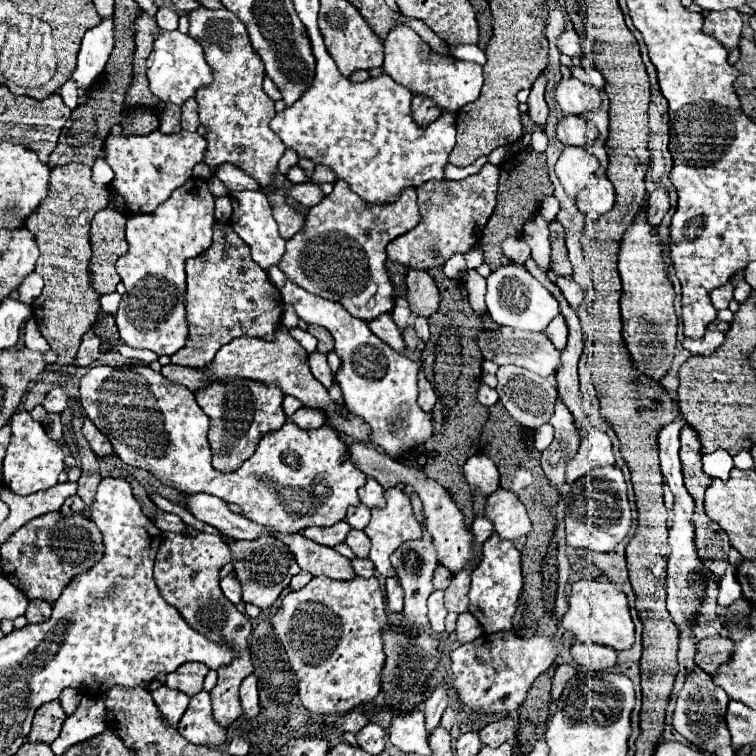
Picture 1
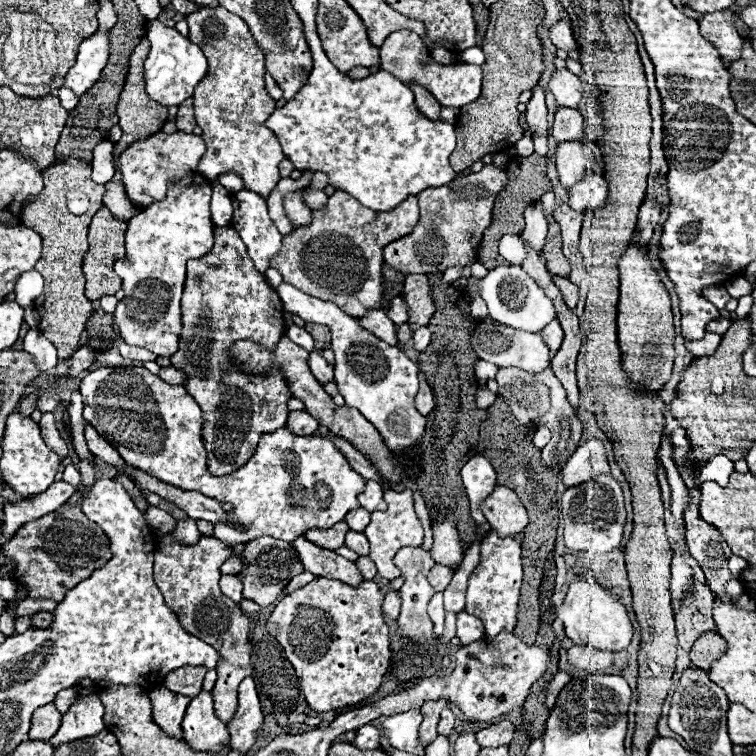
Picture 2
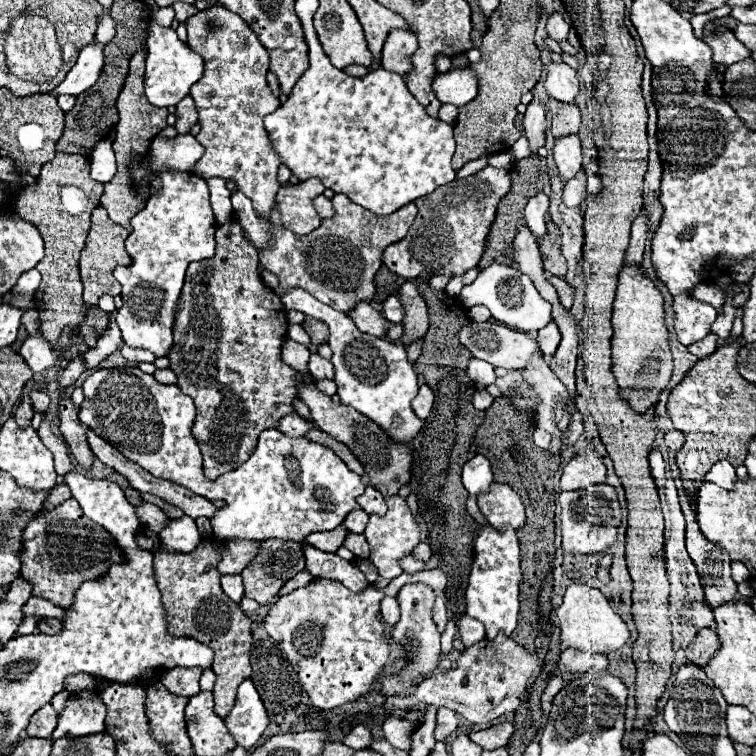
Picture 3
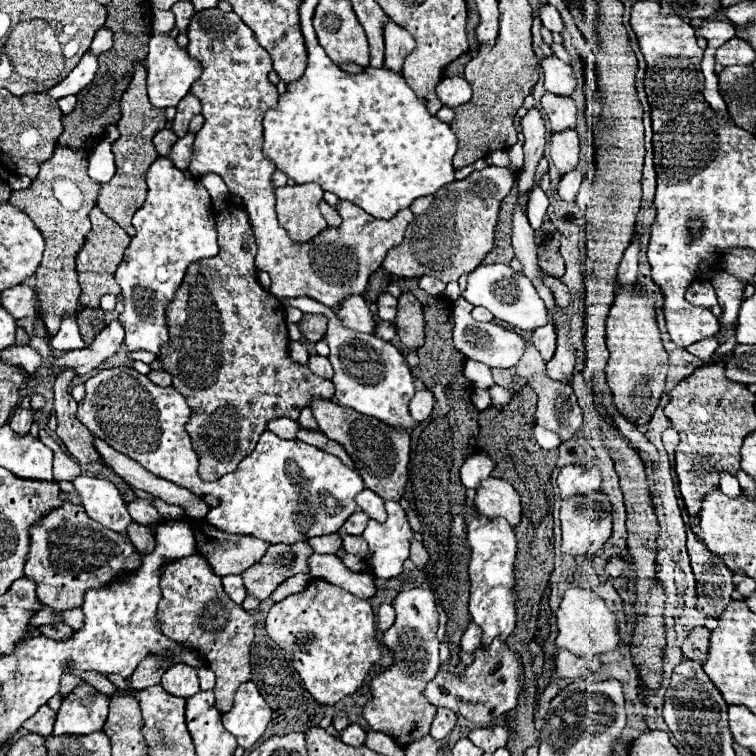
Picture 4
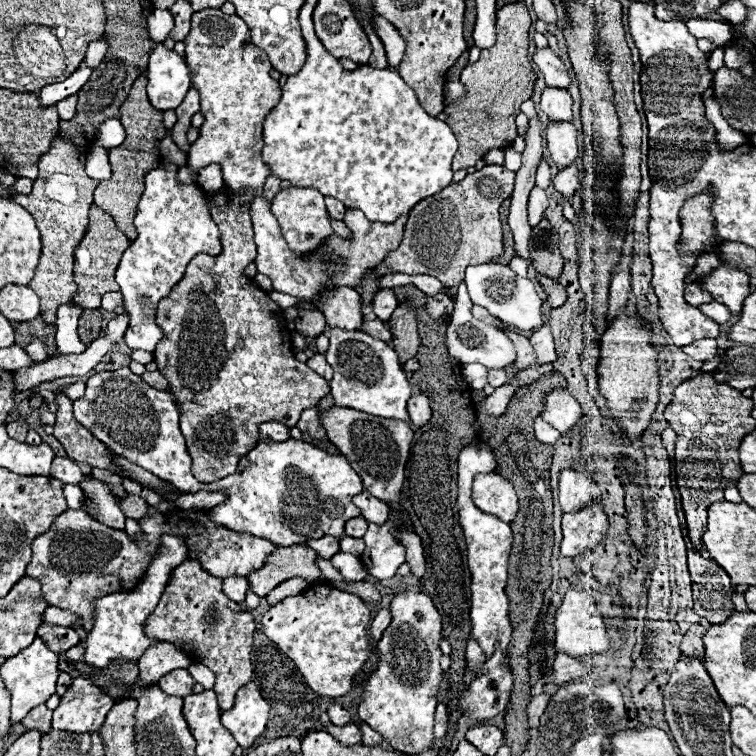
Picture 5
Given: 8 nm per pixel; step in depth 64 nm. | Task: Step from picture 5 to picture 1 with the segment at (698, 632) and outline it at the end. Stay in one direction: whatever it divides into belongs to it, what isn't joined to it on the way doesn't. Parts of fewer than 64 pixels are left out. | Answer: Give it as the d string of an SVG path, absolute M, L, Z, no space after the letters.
M722 636L700 640L698 652L696 652L696 664L702 670L714 674L716 668L720 668L722 664L726 664L726 660L730 660L730 656L734 652L732 646L734 644L728 638L722 638Z

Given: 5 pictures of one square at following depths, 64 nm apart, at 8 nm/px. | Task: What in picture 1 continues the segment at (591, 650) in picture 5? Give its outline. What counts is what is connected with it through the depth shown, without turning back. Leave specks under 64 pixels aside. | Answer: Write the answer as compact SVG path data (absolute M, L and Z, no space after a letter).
M595 579L580 580L572 586L568 599L568 612L562 618L562 626L574 634L578 642L596 642L616 650L628 650L634 644L634 624L628 608L626 594L612 582Z

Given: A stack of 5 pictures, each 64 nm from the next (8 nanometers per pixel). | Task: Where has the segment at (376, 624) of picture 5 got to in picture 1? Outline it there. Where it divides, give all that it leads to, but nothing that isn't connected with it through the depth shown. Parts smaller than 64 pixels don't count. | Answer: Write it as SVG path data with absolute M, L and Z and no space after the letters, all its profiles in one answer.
M386 578L386 594L388 594L388 610L400 612L404 606L404 592L396 578Z

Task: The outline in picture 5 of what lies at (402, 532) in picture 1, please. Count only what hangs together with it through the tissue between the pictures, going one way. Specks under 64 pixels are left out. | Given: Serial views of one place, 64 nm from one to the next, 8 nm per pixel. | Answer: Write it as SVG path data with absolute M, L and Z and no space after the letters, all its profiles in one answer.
M390 510L390 516L382 526L368 524L368 532L364 536L366 556L360 560L364 562L368 574L376 580L392 578L398 566L406 560L406 548L392 534L394 526L400 526L398 514L394 510Z

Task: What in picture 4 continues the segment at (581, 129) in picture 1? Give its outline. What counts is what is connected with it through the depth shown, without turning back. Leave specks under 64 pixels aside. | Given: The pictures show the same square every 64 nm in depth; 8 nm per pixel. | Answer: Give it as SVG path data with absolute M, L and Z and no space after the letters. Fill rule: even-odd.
M546 92L542 102L540 102L544 114L548 114L550 118L550 126L552 132L562 132L566 128L576 128L576 104L572 98L564 98L564 96L556 96ZM534 106L522 118L524 154L526 154L522 174L518 176L518 188L520 188L522 194L534 186L534 174L536 174L538 162L544 154L544 142L546 142L544 132L546 132L546 124L544 124L544 118L542 118L542 110L538 106Z

